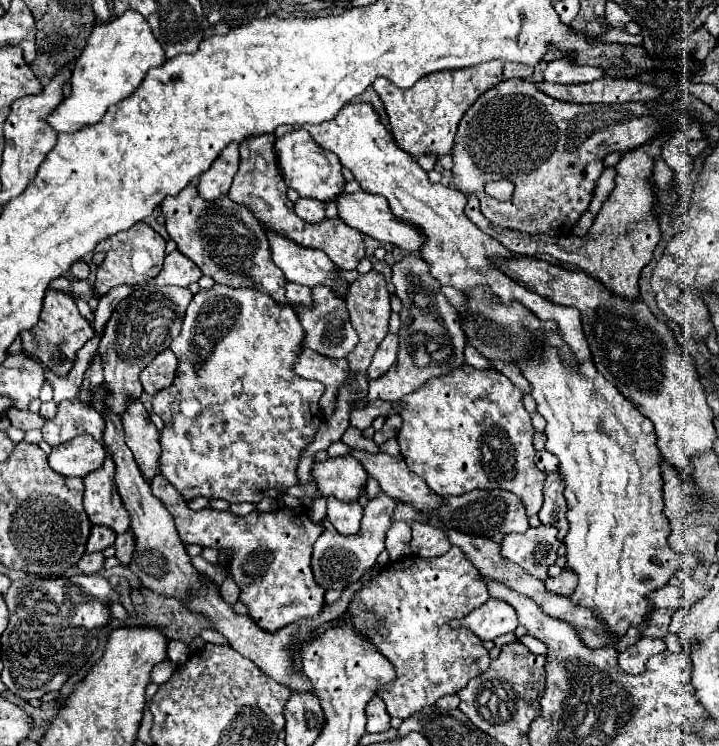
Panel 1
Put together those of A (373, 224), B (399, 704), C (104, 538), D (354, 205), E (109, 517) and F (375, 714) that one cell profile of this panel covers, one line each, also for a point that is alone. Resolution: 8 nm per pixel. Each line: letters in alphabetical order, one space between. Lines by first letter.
A D
B
C
E
F

